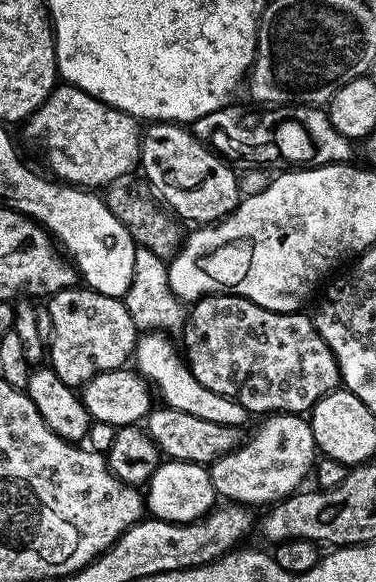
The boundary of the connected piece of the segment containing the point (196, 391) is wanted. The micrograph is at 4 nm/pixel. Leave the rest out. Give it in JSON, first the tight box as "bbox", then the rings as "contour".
{"bbox":[132,330,248,428],"contour":[[[160,330],[143,334],[135,345],[132,356],[133,366],[138,374],[149,382],[151,388],[156,392],[157,398],[159,395],[165,406],[183,413],[190,413],[193,417],[200,417],[201,420],[241,428],[245,419],[248,419],[248,412],[244,409],[244,405],[240,405],[235,399],[212,393],[212,389],[204,389],[204,385],[200,385],[200,381],[196,381],[196,377],[192,377],[175,340],[173,343],[169,338],[171,338],[169,334]]]}

